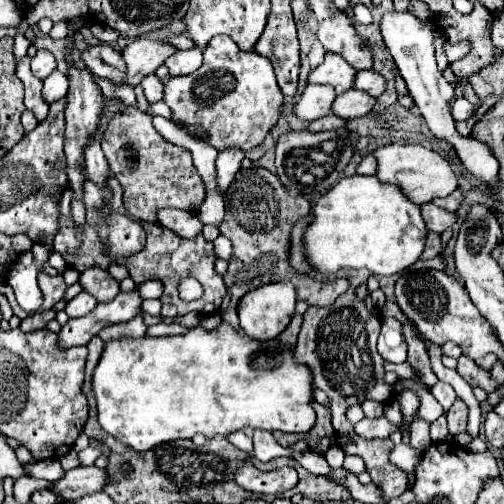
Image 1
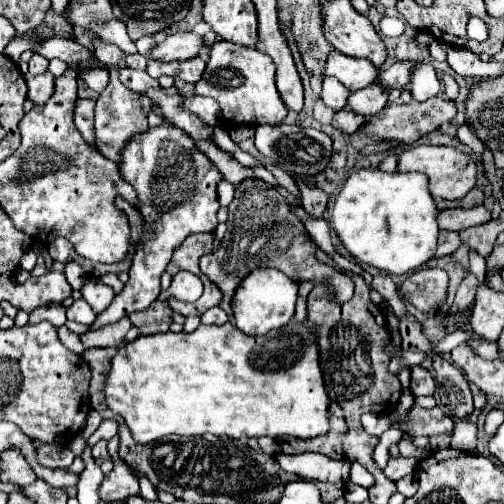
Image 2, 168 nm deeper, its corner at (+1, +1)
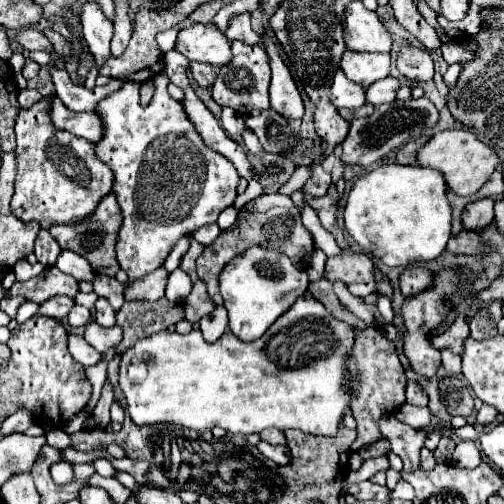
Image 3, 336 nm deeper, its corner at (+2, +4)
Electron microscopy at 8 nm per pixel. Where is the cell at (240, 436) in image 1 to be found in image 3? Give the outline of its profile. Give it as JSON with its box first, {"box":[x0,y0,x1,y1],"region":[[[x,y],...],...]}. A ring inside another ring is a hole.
{"box":[256,441,292,465],"region":[[[260,441],[256,447],[258,447],[258,451],[260,451],[262,455],[266,455],[268,459],[272,459],[276,465],[288,465],[290,459],[292,459],[288,447],[270,447],[270,445],[264,443],[264,441]]]}

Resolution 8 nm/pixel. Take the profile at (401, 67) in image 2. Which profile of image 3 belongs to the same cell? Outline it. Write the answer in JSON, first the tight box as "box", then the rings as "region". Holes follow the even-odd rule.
{"box":[396,45,434,81],"region":[[[412,45],[400,49],[396,67],[408,81],[430,81],[434,77],[434,63],[430,53]]]}

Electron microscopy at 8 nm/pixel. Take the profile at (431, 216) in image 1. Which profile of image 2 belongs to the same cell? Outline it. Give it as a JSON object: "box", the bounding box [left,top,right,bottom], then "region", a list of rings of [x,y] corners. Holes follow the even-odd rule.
{"box":[437,206,491,232],"region":[[[483,206],[469,208],[469,210],[445,208],[445,210],[439,210],[439,216],[437,216],[437,224],[441,230],[455,230],[455,232],[465,230],[469,226],[485,224],[489,220],[491,220],[491,214]]]}

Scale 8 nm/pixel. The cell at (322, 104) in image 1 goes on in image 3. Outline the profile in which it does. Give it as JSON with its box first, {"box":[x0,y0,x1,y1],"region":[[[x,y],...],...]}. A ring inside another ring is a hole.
{"box":[330,71,366,109],"region":[[[338,71],[334,75],[330,101],[338,109],[342,109],[342,107],[346,107],[346,109],[358,109],[358,107],[362,107],[366,103],[366,91],[358,83],[346,79],[346,75],[342,71]]]}

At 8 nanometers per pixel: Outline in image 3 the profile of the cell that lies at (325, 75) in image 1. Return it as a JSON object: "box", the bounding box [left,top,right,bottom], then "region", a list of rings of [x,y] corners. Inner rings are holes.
{"box":[340,51,390,87],"region":[[[346,51],[340,61],[346,77],[362,87],[390,75],[390,53],[354,53]]]}

